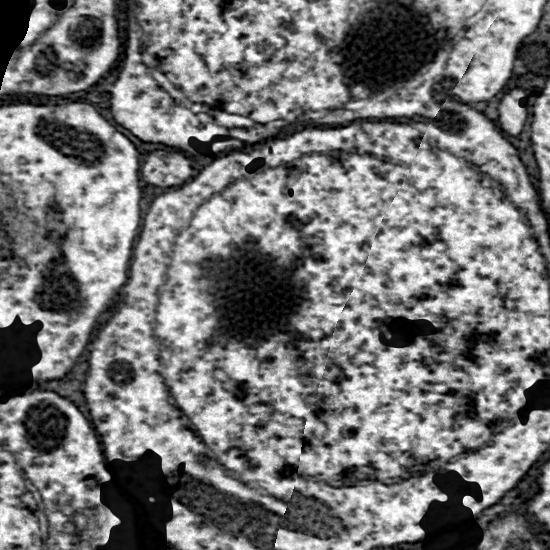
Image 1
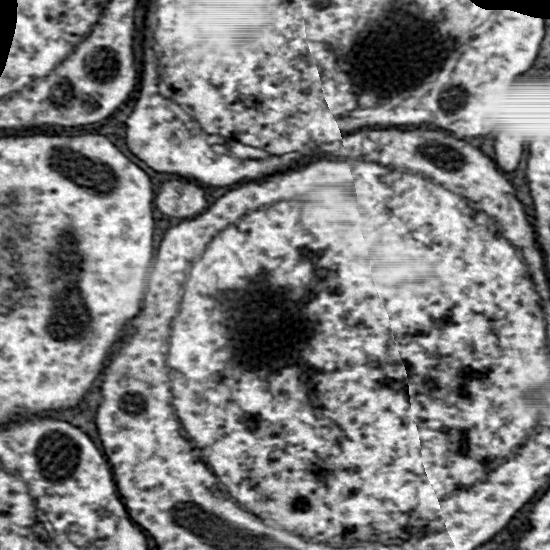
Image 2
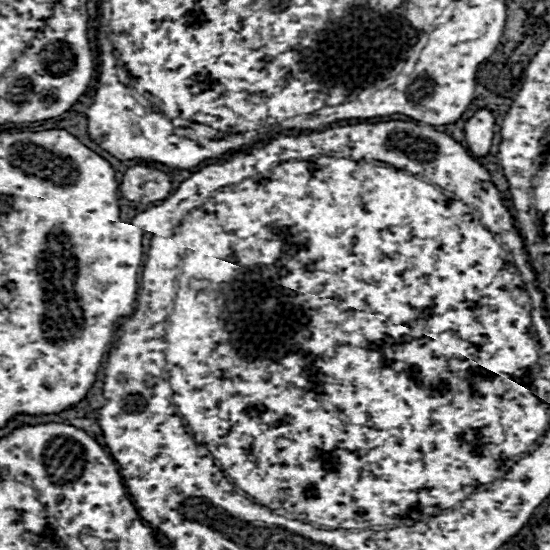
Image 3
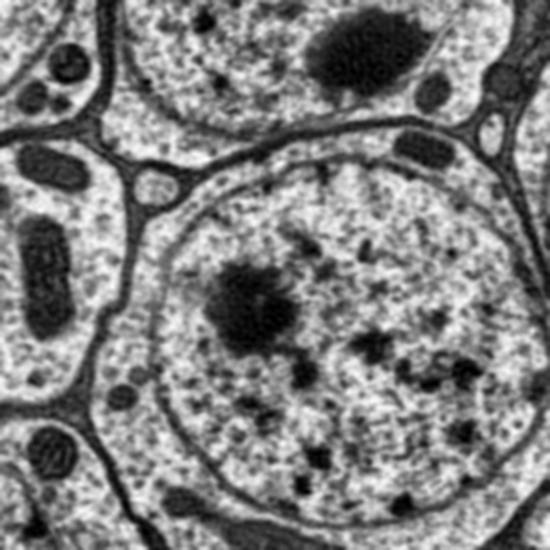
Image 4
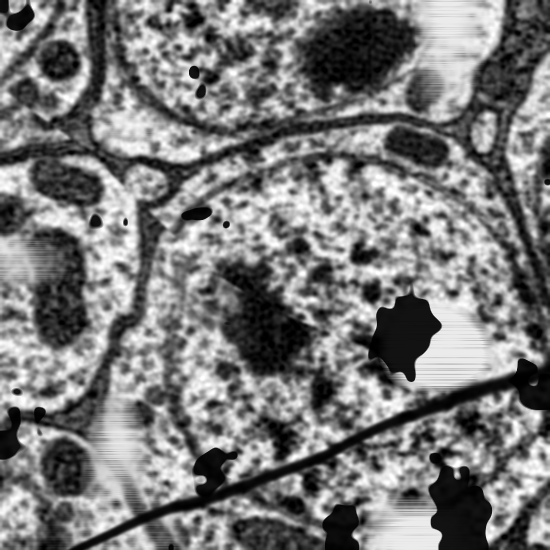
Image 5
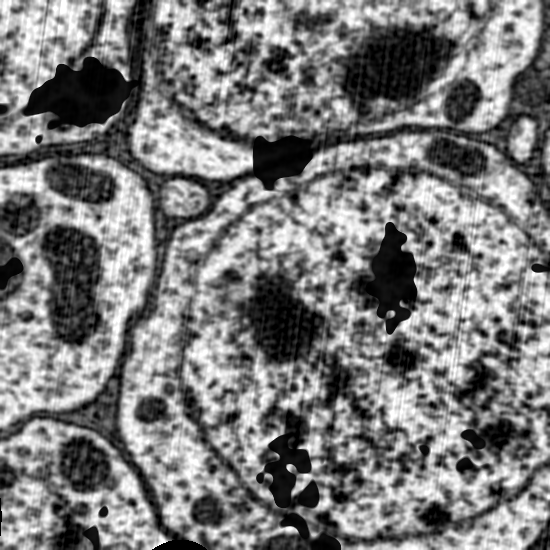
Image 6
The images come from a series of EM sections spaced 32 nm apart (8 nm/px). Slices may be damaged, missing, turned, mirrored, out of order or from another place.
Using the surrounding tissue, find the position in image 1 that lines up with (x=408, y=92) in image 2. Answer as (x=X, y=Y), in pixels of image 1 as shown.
(x=401, y=83)

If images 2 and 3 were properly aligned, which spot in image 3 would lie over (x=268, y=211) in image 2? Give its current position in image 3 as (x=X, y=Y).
(x=234, y=191)

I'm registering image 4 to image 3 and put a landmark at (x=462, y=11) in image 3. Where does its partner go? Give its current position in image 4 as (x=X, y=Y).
(x=473, y=16)

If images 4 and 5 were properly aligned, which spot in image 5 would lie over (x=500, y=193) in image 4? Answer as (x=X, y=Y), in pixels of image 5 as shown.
(x=492, y=193)

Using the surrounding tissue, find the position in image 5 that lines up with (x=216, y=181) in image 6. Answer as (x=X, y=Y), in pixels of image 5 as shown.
(x=177, y=165)

